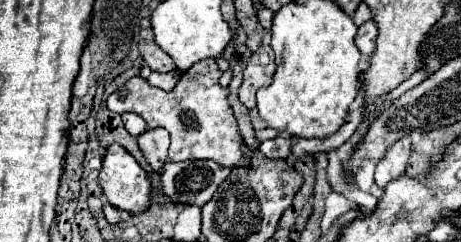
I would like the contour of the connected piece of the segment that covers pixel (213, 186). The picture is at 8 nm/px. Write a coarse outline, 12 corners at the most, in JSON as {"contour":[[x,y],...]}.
{"contour":[[214,161],[166,163],[162,191],[202,207],[228,173]]}

